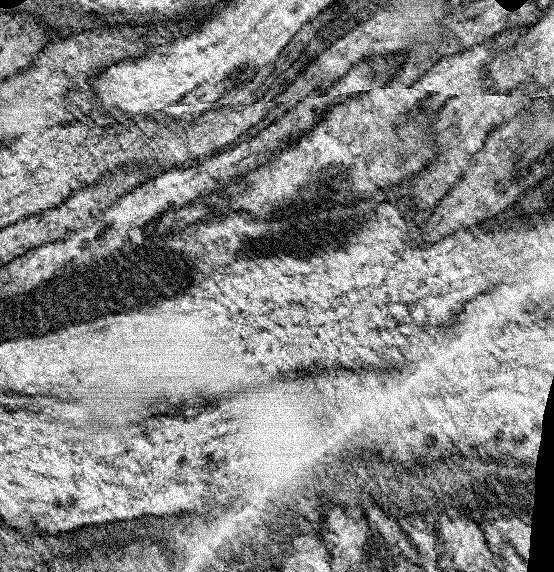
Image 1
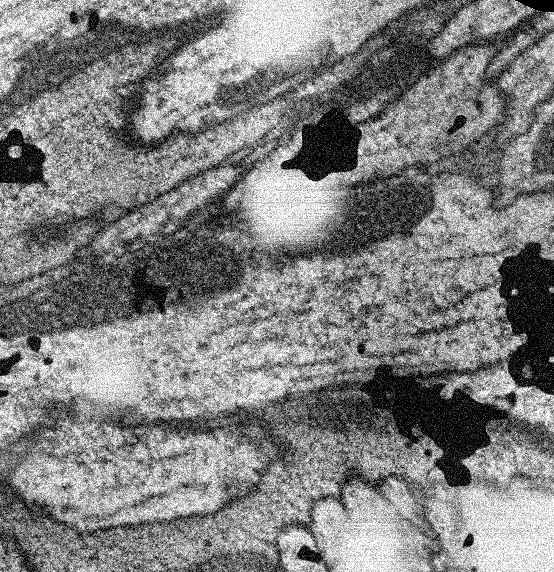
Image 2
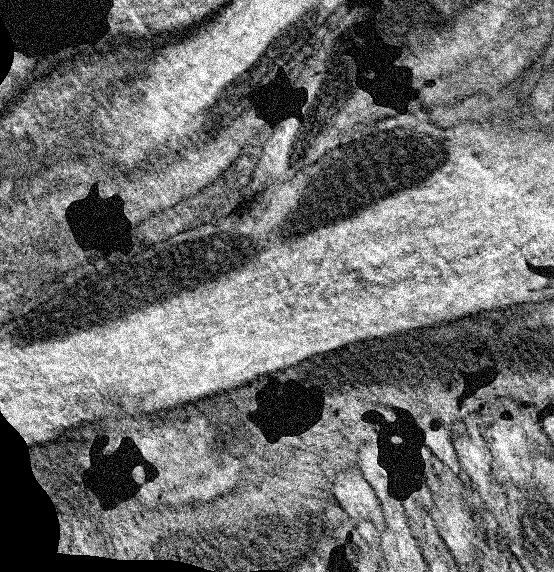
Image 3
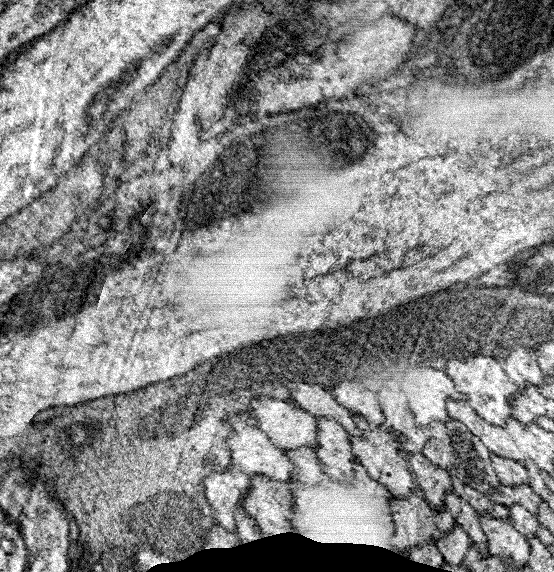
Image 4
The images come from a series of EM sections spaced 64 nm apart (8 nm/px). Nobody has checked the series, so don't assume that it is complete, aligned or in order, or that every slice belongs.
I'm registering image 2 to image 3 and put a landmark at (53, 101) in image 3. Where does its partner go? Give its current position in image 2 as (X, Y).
(59, 110)

